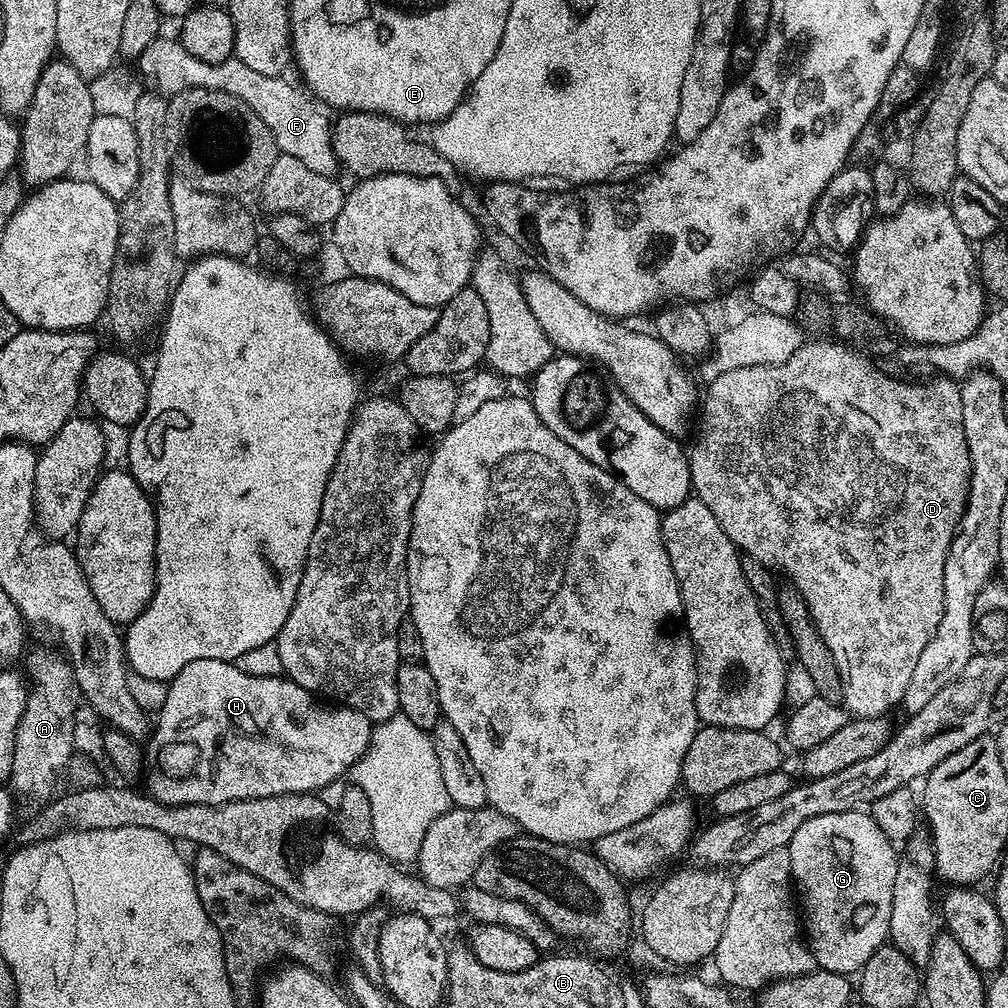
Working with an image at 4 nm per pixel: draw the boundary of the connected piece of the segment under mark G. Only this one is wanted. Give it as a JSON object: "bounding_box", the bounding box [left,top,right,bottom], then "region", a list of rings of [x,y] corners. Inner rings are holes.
{"bounding_box":[787,810,898,974],"region":[[[853,810],[850,812],[839,812],[838,814],[822,814],[818,818],[810,818],[810,822],[802,822],[794,834],[794,838],[788,843],[787,849],[790,854],[790,868],[792,870],[792,879],[795,887],[798,889],[798,896],[804,899],[804,908],[802,904],[802,924],[806,929],[806,943],[812,949],[812,959],[820,968],[825,968],[831,972],[842,972],[845,974],[859,973],[872,955],[880,948],[885,947],[889,939],[888,927],[890,926],[891,916],[891,898],[894,891],[894,878],[898,857],[896,858],[897,845],[878,830],[878,822],[864,810]]]}

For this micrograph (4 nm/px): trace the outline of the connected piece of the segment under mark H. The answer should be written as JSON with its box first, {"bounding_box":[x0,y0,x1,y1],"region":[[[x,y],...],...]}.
{"bounding_box":[146,658,373,808],"region":[[[202,658],[182,666],[182,670],[167,685],[166,695],[162,706],[155,713],[154,727],[147,737],[146,764],[148,760],[148,790],[147,795],[160,804],[176,807],[179,804],[203,804],[206,807],[216,808],[222,804],[232,803],[235,800],[270,798],[271,796],[299,796],[301,794],[316,794],[330,782],[340,780],[343,772],[355,769],[356,763],[363,758],[368,750],[368,743],[372,737],[373,723],[353,708],[337,706],[332,702],[325,702],[313,693],[307,692],[285,678],[278,676],[251,676],[236,668],[235,663],[214,658]]]}

